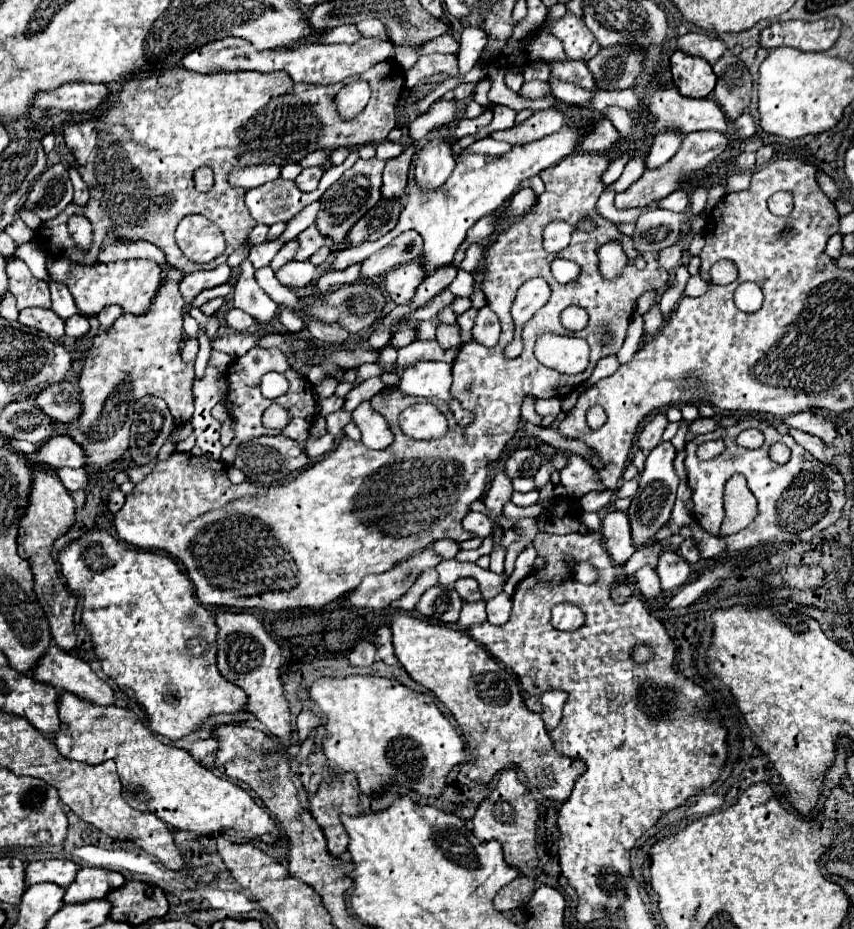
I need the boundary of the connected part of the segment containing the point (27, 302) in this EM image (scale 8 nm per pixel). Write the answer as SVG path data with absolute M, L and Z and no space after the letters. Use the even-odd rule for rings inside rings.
M22 259L10 261L6 271L10 279L8 289L18 299L18 309L50 307L50 289L46 287L46 281L36 279Z

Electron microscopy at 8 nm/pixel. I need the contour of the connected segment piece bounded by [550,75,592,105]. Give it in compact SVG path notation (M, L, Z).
M550 75L550 87L552 87L554 97L568 101L568 103L576 103L576 105L586 105L592 97L590 91L584 91L582 87L574 85L574 83L564 83L554 75Z

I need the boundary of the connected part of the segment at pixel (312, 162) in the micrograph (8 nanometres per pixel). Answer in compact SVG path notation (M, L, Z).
M314 151L310 155L306 155L302 161L300 161L302 167L326 167L328 165L328 155L326 151Z

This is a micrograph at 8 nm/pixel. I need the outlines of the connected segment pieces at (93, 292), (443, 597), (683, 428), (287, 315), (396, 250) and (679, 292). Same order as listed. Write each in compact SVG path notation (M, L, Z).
M48 257L46 269L50 281L66 283L72 291L76 307L82 313L100 313L102 307L118 303L122 305L124 313L144 313L158 291L162 281L162 269L154 261L146 259L130 259L130 261L116 261L116 263L94 263L94 265L80 265L66 257Z
M430 587L418 601L416 611L422 617L434 619L434 621L442 621L442 623L456 623L460 617L460 609L462 609L464 601L460 599L460 595L452 589L452 587Z
M684 419L680 421L680 429L678 429L678 433L674 435L674 439L672 439L672 445L676 447L676 449L684 449L684 445L686 445L686 433L688 433L688 427L690 427L690 423L686 423Z
M280 307L280 321L284 325L284 329L288 329L290 333L300 333L304 323L302 323L302 317L298 313L294 313L292 309L288 307Z
M406 231L406 233L398 235L390 245L376 251L362 263L360 279L378 277L378 275L384 275L384 273L396 269L398 265L418 261L422 257L422 249L424 249L422 237L414 231Z
M678 267L676 269L676 275L674 275L674 281L666 287L664 295L660 297L660 309L662 309L662 315L668 317L670 311L674 309L674 305L678 303L678 299L684 295L684 287L686 287L686 281L688 281L688 271L686 267Z

